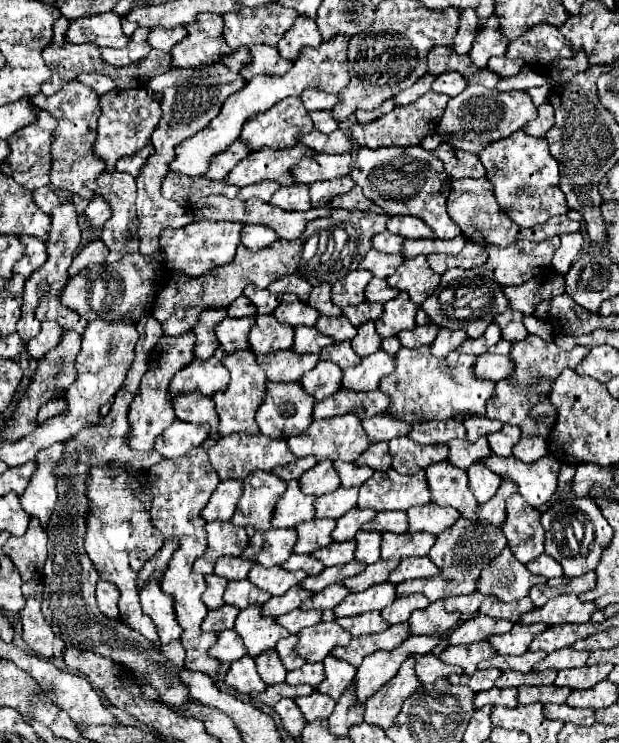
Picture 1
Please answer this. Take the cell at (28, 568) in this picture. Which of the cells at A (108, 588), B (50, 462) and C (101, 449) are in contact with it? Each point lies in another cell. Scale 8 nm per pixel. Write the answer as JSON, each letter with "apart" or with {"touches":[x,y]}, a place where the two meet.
{"A":"apart","B":{"touches":[38,521]},"C":{"touches":[47,553]}}

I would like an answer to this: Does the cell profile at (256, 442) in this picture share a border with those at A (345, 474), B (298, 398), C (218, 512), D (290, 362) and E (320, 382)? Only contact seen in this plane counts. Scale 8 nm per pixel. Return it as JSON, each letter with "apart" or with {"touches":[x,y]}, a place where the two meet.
{"A":"apart","B":{"touches":[271,437]},"C":{"touches":[232,479]},"D":"apart","E":"apart"}

